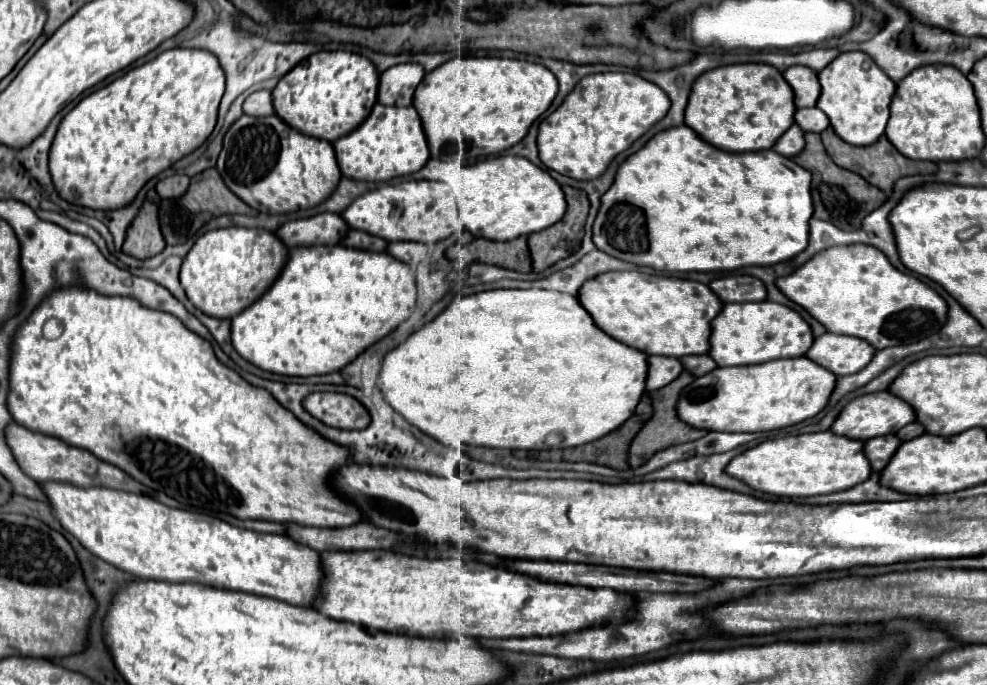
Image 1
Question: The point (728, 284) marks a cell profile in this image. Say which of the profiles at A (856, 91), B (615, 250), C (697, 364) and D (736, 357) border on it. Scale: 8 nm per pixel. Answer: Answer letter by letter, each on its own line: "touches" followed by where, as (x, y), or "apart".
A: apart
B: touches (726, 272)
C: apart
D: touches (744, 302)

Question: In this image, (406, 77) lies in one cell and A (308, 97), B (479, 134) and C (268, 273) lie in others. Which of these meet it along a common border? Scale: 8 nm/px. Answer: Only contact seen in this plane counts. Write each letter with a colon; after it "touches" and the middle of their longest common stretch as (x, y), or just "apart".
A: touches (377, 87)
B: touches (416, 87)
C: apart

